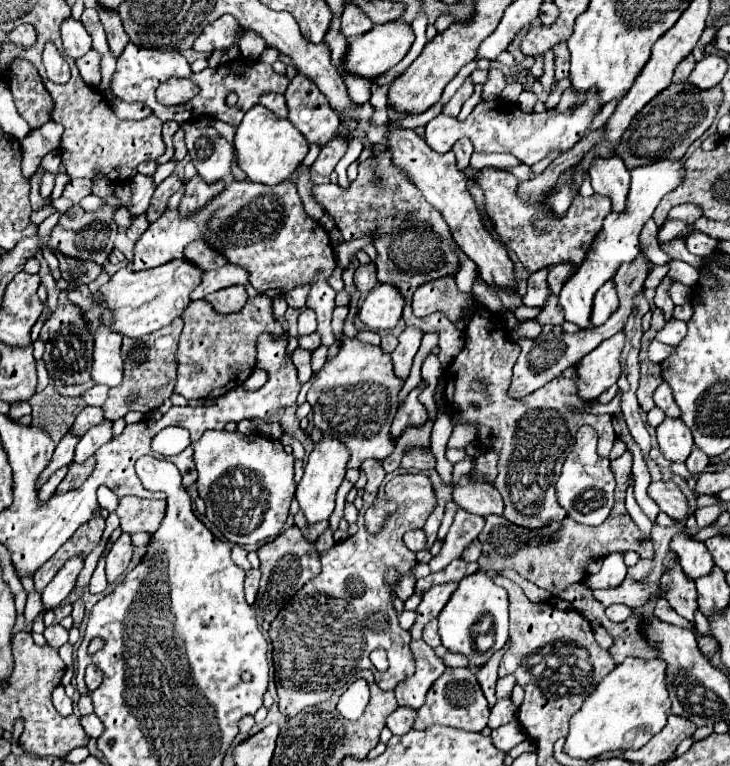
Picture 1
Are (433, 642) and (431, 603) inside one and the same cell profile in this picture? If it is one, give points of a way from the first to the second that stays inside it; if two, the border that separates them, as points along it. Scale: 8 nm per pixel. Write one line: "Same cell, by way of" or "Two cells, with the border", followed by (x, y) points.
Two cells, with the border (421, 639), (423, 629), (426, 627), (426, 624), (428, 624), (430, 620), (437, 619)

